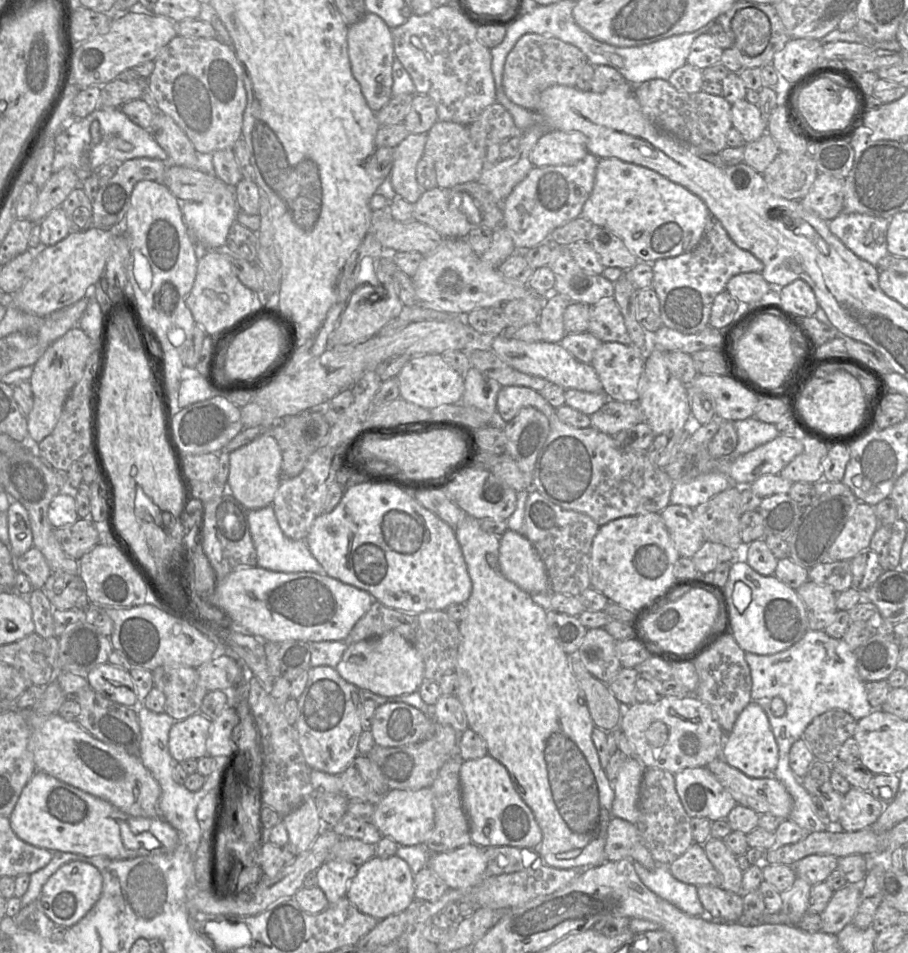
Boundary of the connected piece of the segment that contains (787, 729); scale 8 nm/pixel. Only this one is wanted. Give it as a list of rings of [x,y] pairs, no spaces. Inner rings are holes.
[[[809,629],[797,643],[784,651],[772,655],[745,652],[745,659],[751,671],[751,699],[764,709],[778,745],[779,760],[773,777],[784,784],[792,798],[793,807],[788,819],[794,821],[807,832],[819,832],[814,829],[814,826],[823,821],[816,814],[812,795],[805,789],[801,779],[798,779],[791,770],[789,754],[793,743],[802,738],[806,727],[820,714],[830,709],[842,709],[858,721],[873,710],[867,699],[866,682],[860,677],[857,670],[856,652],[842,638],[833,638],[823,630]],[[774,697],[780,697],[786,704],[786,712],[781,717],[775,716],[771,710],[771,699]]]

